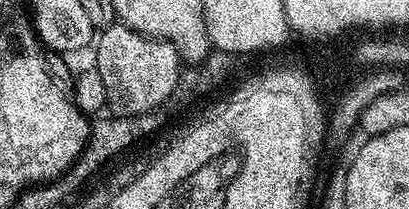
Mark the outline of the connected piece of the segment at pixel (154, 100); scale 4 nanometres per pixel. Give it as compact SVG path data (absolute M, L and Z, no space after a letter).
M118 21L97 36L96 70L107 90L106 107L115 115L148 114L162 105L180 78L180 56L171 43L142 35Z

